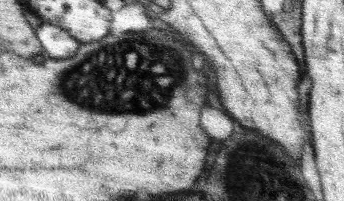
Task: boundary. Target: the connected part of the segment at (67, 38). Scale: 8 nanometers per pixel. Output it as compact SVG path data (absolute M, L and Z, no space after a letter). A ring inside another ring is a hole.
M39 22L37 36L40 37L41 44L45 47L45 52L53 59L67 59L76 54L77 46L81 44L73 38L63 28L59 28L51 23Z

